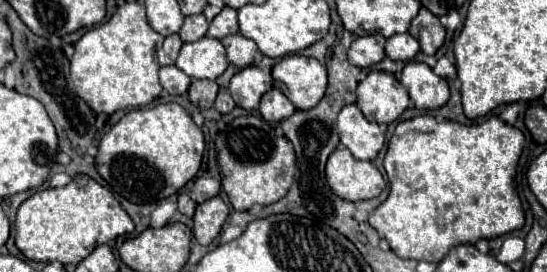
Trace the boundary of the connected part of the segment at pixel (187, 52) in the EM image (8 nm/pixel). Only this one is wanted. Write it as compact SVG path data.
M203 37L195 43L183 43L175 65L193 79L217 79L229 63L221 41Z

